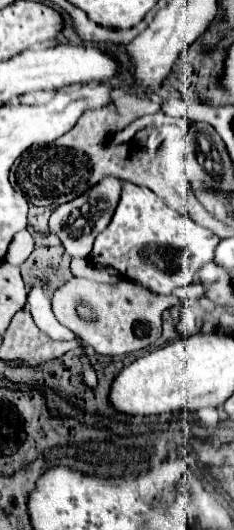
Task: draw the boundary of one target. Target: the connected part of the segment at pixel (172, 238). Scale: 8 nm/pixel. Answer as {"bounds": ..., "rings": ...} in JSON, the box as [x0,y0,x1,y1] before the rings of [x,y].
{"bounds":[88,182,216,294],"rings":[[[126,182],[114,218],[108,224],[108,228],[102,230],[94,240],[88,258],[94,268],[114,268],[120,276],[126,276],[134,282],[142,282],[142,286],[146,286],[146,290],[154,294],[172,294],[176,288],[188,286],[196,280],[198,270],[204,266],[204,262],[210,262],[214,246],[216,246],[216,234],[212,230],[198,226],[188,214],[170,208],[152,190]]]}

